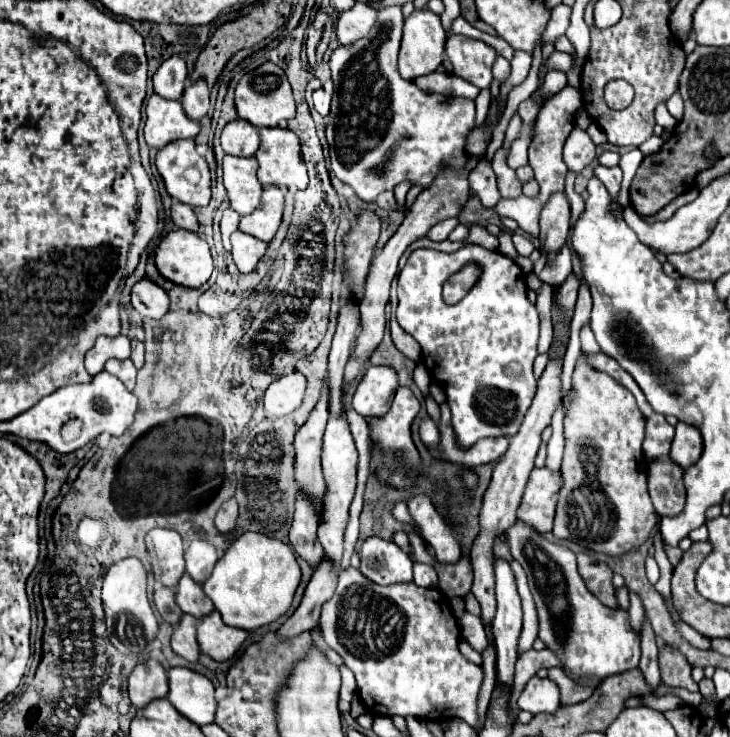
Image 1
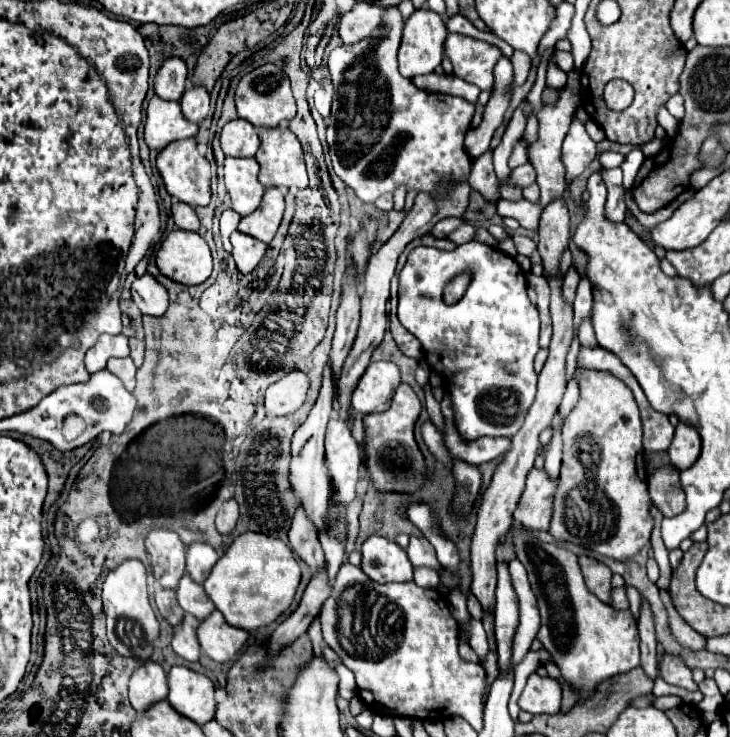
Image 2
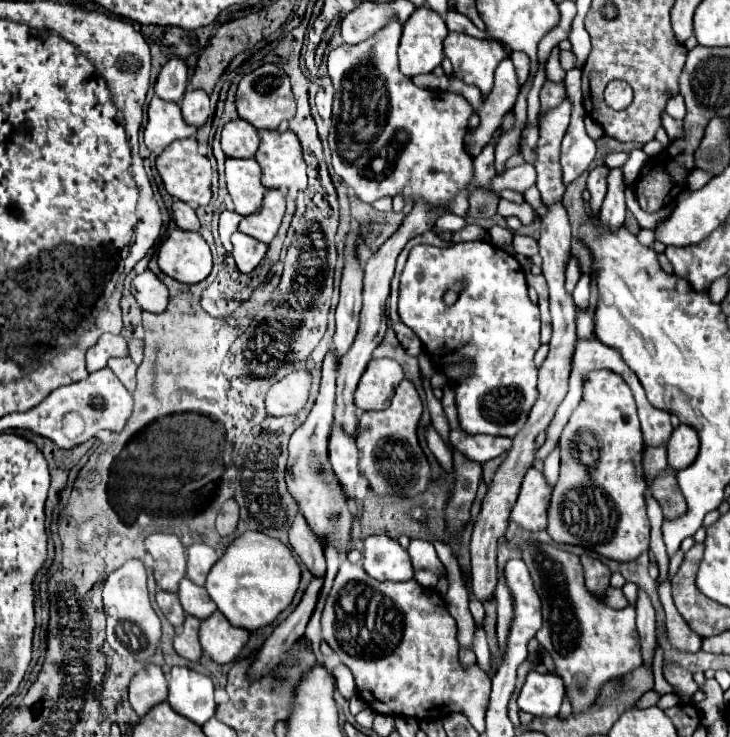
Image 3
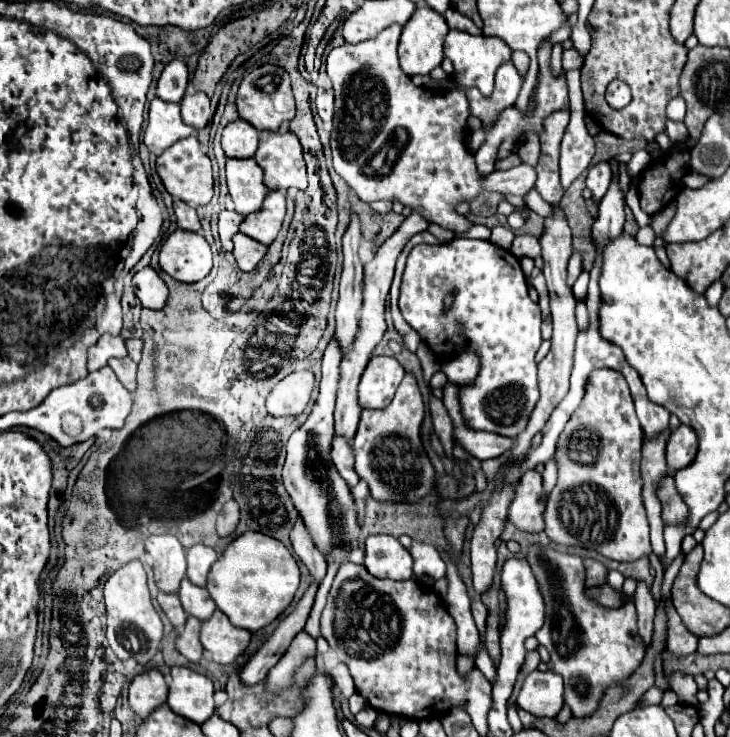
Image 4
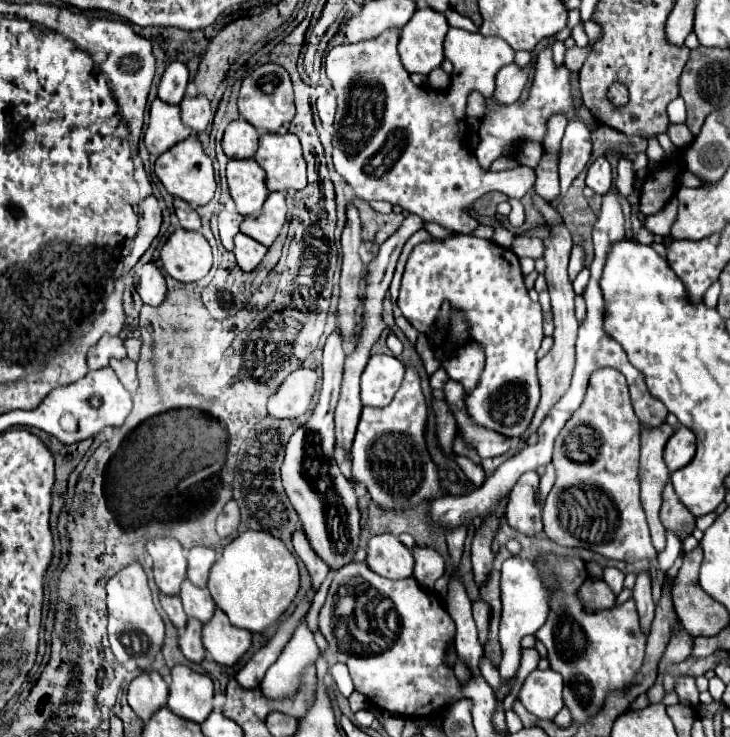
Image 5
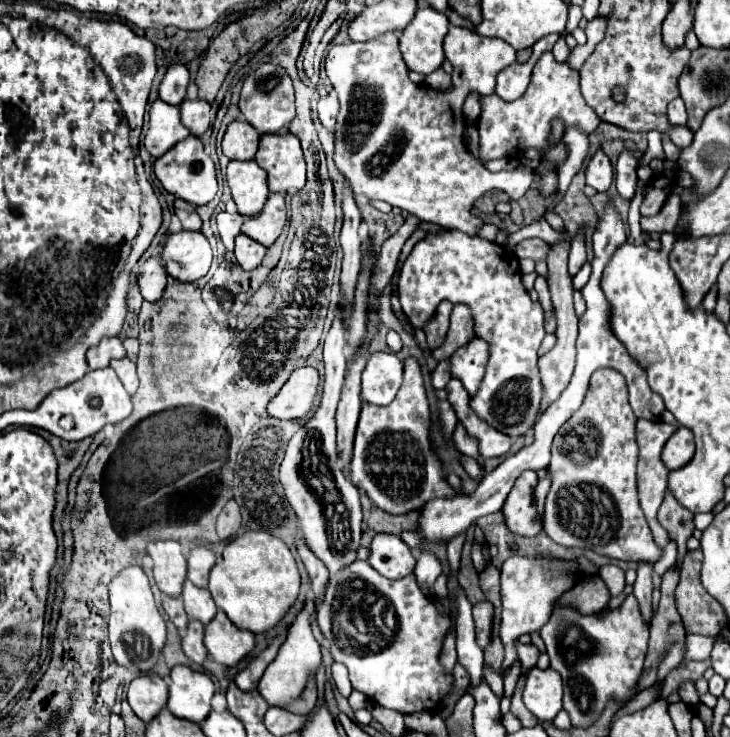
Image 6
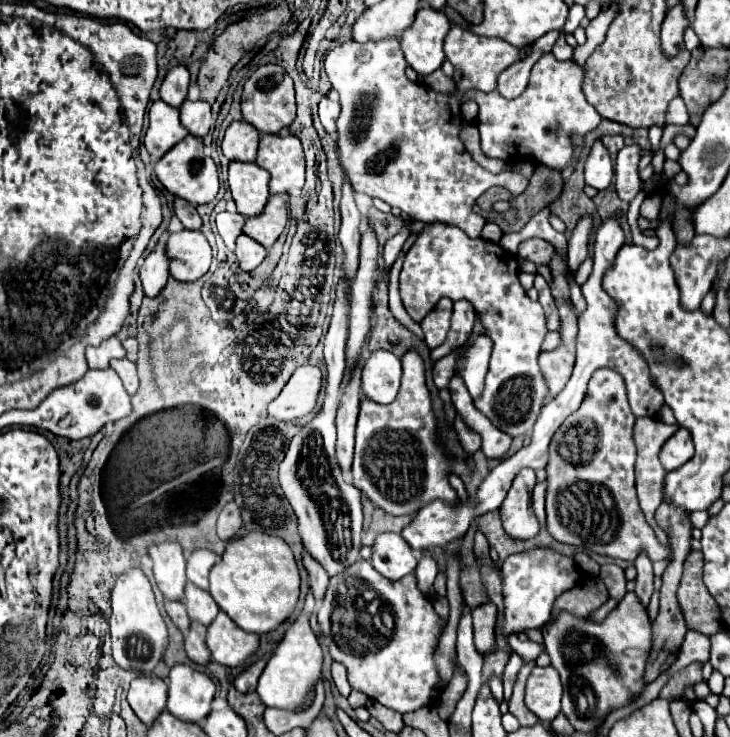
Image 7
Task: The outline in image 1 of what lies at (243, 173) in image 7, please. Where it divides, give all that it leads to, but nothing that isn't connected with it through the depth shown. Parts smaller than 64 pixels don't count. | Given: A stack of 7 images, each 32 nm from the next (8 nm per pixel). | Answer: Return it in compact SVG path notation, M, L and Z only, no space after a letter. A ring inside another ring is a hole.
M224 156L224 186L232 210L238 214L250 214L258 208L262 196L262 184L256 178L258 164L254 158Z

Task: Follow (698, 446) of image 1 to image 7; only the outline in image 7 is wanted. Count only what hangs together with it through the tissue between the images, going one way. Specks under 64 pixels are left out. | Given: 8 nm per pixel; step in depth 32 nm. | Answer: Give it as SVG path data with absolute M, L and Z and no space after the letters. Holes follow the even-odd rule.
M680 428L660 450L660 462L670 472L686 464L694 456L694 442L686 428Z

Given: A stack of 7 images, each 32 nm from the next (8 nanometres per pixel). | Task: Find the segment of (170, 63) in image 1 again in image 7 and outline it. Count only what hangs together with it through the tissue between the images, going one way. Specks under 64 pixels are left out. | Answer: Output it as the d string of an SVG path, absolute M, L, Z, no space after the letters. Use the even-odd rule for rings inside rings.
M174 66L162 86L160 86L160 96L166 104L174 106L174 108L180 108L180 104L186 100L186 94L188 94L188 82L190 82L190 74L184 66Z

